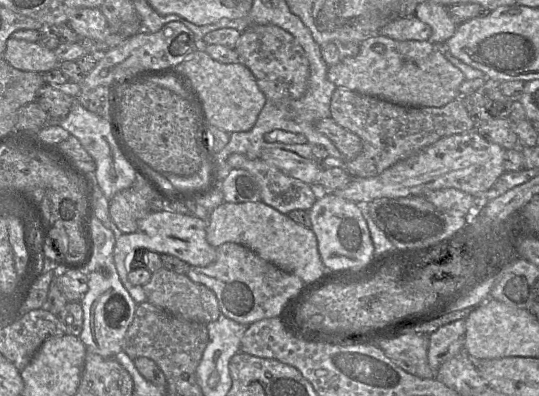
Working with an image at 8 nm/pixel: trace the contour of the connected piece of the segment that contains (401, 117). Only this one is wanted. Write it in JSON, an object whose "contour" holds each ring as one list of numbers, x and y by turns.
{"contour":[[337,87,331,98,330,112,330,117,338,125,362,140,362,152,355,159,345,161,345,169,353,178,375,177,443,137,475,130,475,123,462,98,443,107,405,107]]}

